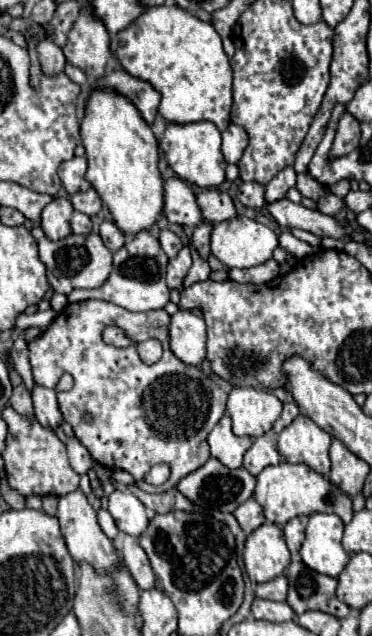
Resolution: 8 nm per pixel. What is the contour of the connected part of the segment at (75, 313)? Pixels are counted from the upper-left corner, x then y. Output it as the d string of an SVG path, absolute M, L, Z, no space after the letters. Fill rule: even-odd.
M92 299L92 301L66 305L64 311L54 319L54 323L36 341L28 343L30 365L34 371L34 381L38 385L56 389L56 385L64 373L70 373L74 377L74 387L70 391L58 391L58 405L60 405L64 419L72 425L74 435L90 451L92 459L112 471L114 469L128 471L136 479L136 485L148 493L164 493L164 491L176 487L182 477L196 471L200 465L204 465L210 459L210 449L208 449L206 437L226 411L224 409L226 393L200 367L182 363L170 351L168 325L170 325L170 315L164 309L156 309L156 311L148 311L148 313L132 313L132 311L126 311L108 301ZM108 325L118 325L120 329L124 329L126 335L134 341L134 345L130 345L126 349L106 345L102 341L102 331ZM142 339L158 339L162 343L164 355L158 363L146 365L138 357L136 345L142 343ZM86 413L90 415L90 421L84 421ZM156 463L168 463L170 471L172 471L170 479L158 487L148 485L144 481L150 467Z

